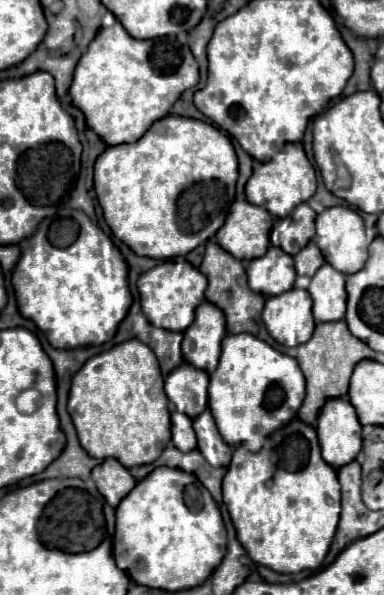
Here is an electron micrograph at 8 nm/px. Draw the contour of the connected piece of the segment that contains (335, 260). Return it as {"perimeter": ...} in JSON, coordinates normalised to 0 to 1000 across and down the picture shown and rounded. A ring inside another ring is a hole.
{"perimeter":[[[875,345],[875,348],[854,348],[844,351],[828,365],[823,365],[823,398],[818,408],[833,415],[844,435],[875,449],[891,459],[927,459],[948,449],[953,435],[958,435],[958,402],[948,392],[948,371],[943,365],[896,345]]]}

